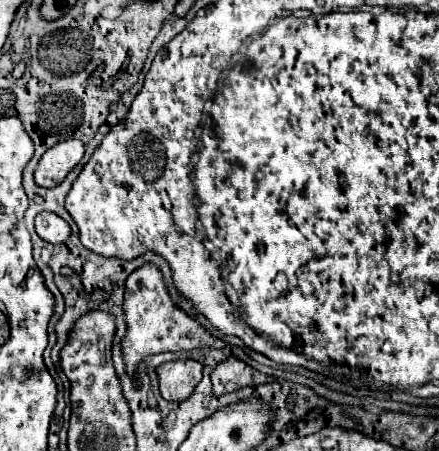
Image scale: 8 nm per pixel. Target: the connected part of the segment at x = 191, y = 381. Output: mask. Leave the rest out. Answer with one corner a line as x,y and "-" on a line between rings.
170,361
156,369
160,393
168,401
184,401
192,395
202,379
202,365
198,361

